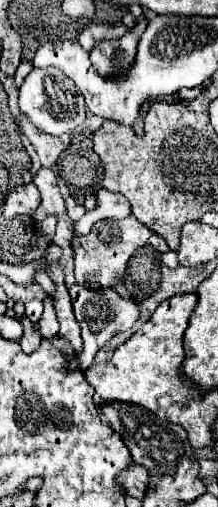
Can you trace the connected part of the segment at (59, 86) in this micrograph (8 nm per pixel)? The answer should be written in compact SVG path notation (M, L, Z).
M45 67L45 69L33 69L21 89L19 89L19 109L25 113L39 129L43 129L49 135L63 135L73 131L79 123L85 119L85 103L83 95L77 91L75 83L57 67Z

